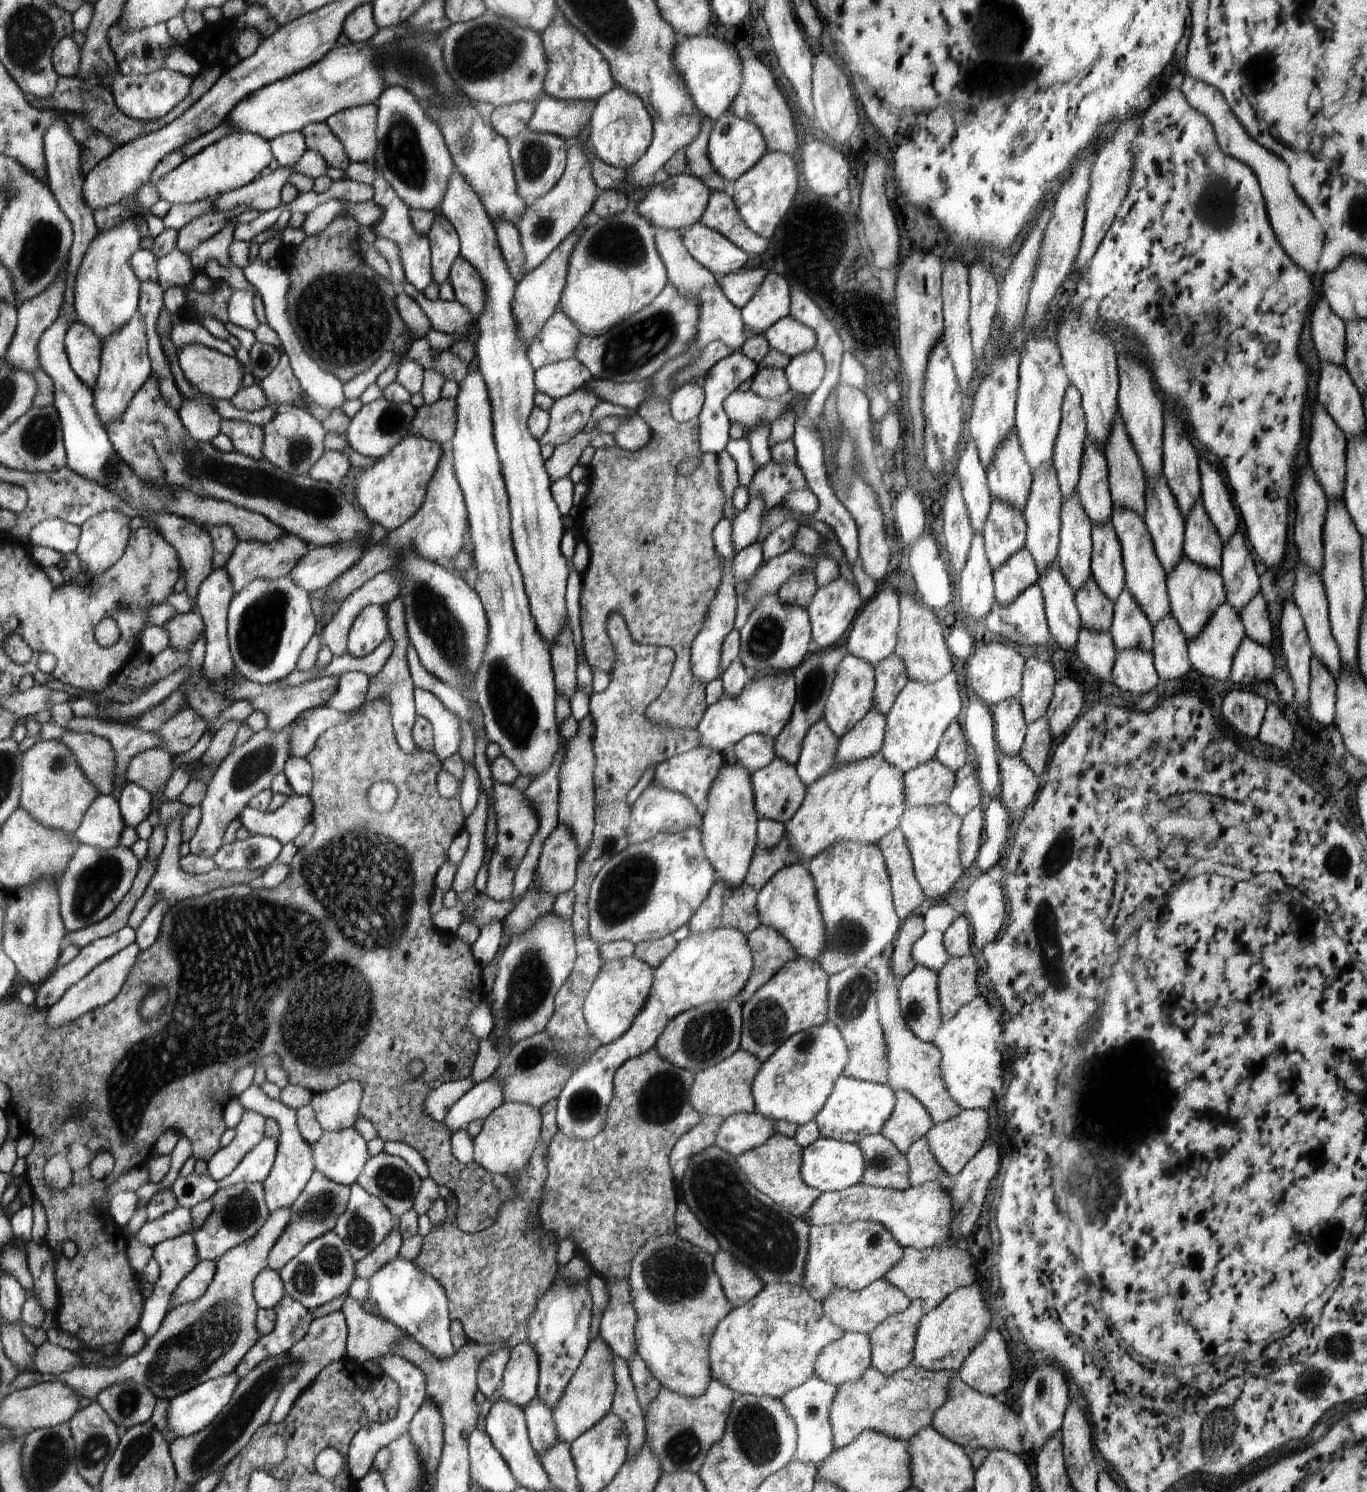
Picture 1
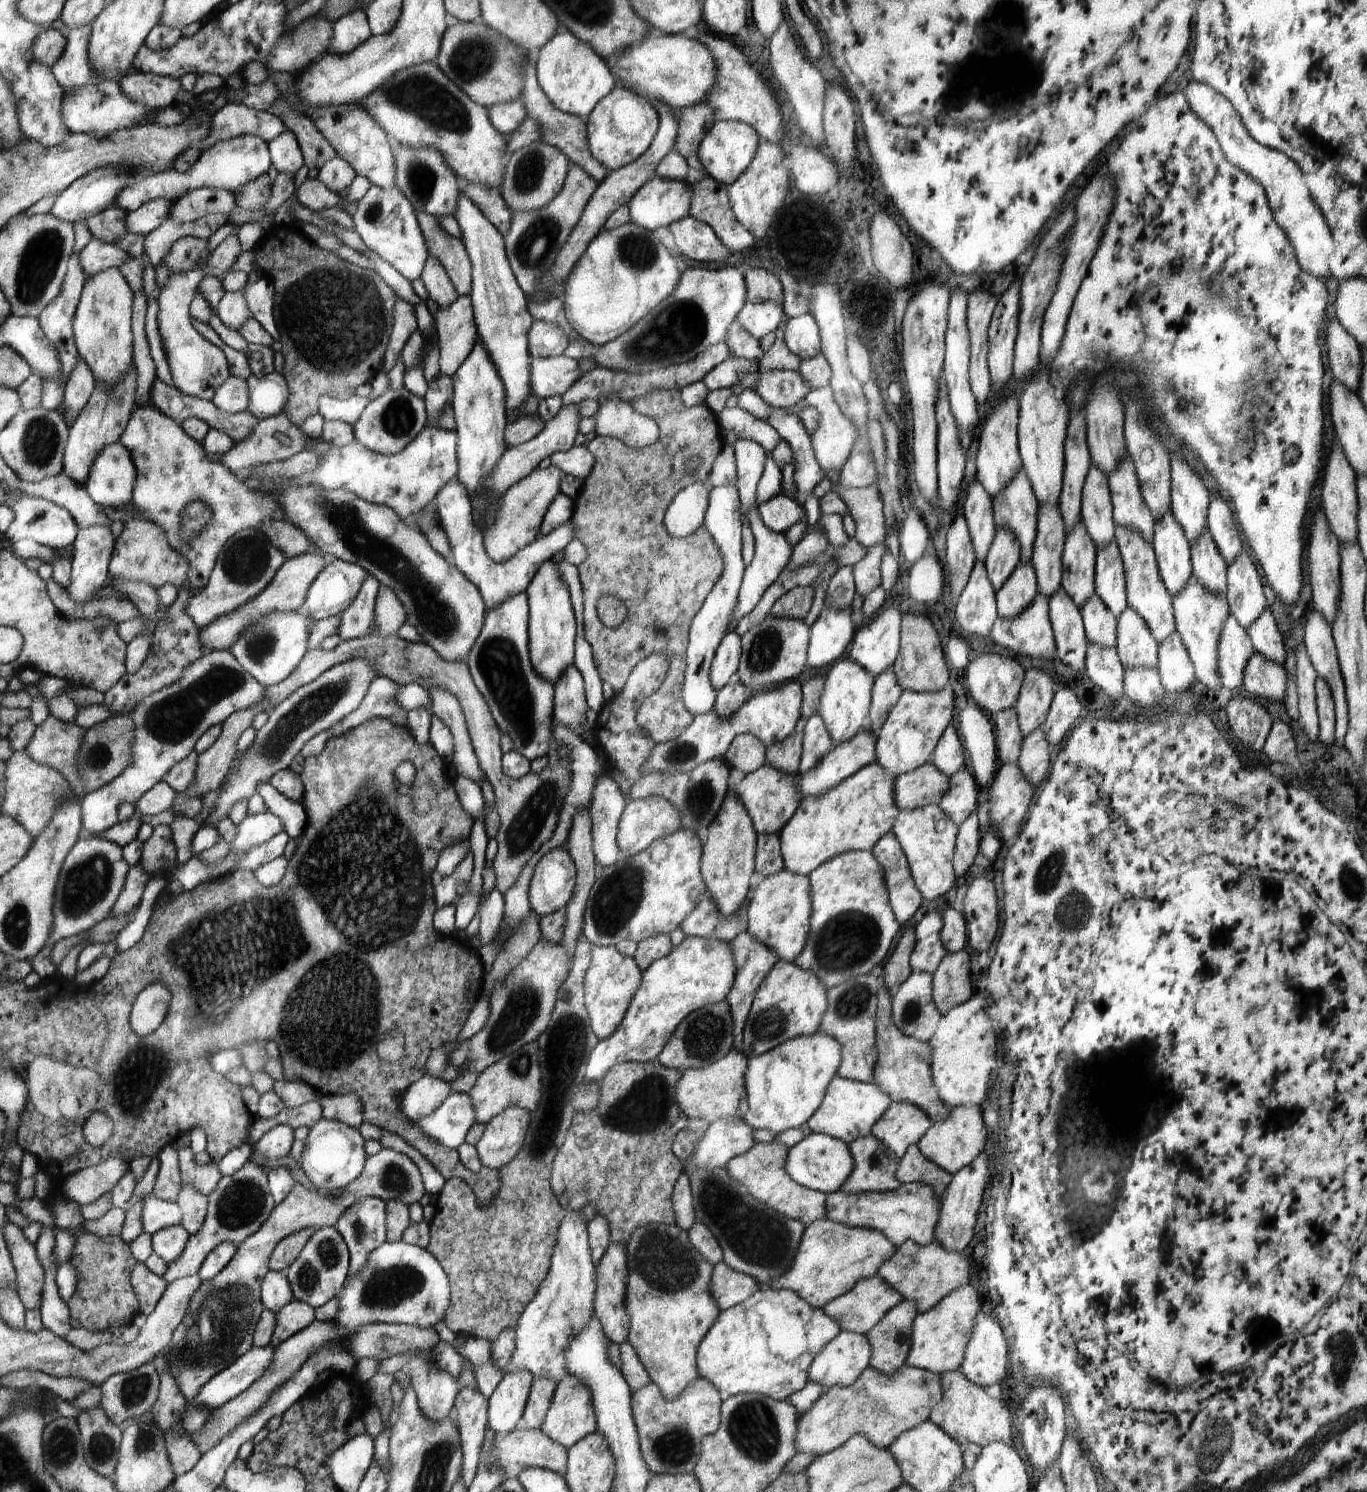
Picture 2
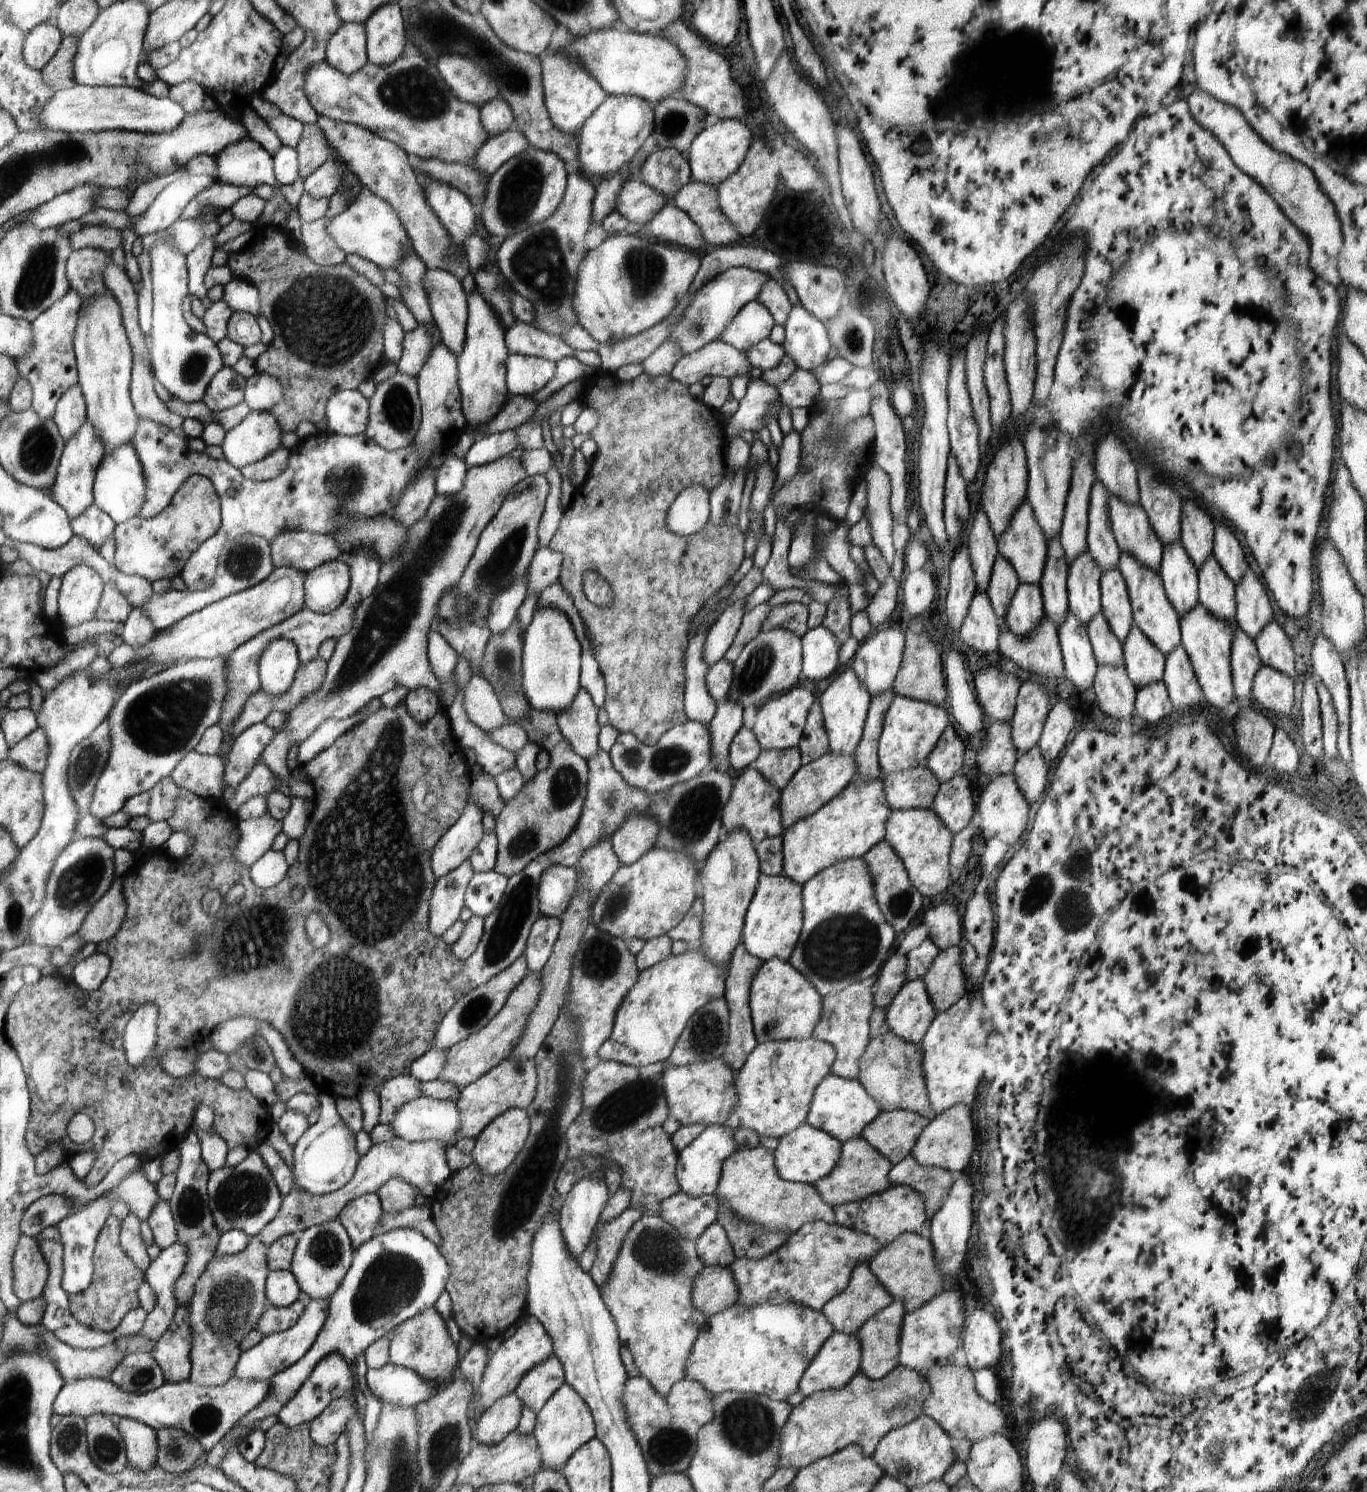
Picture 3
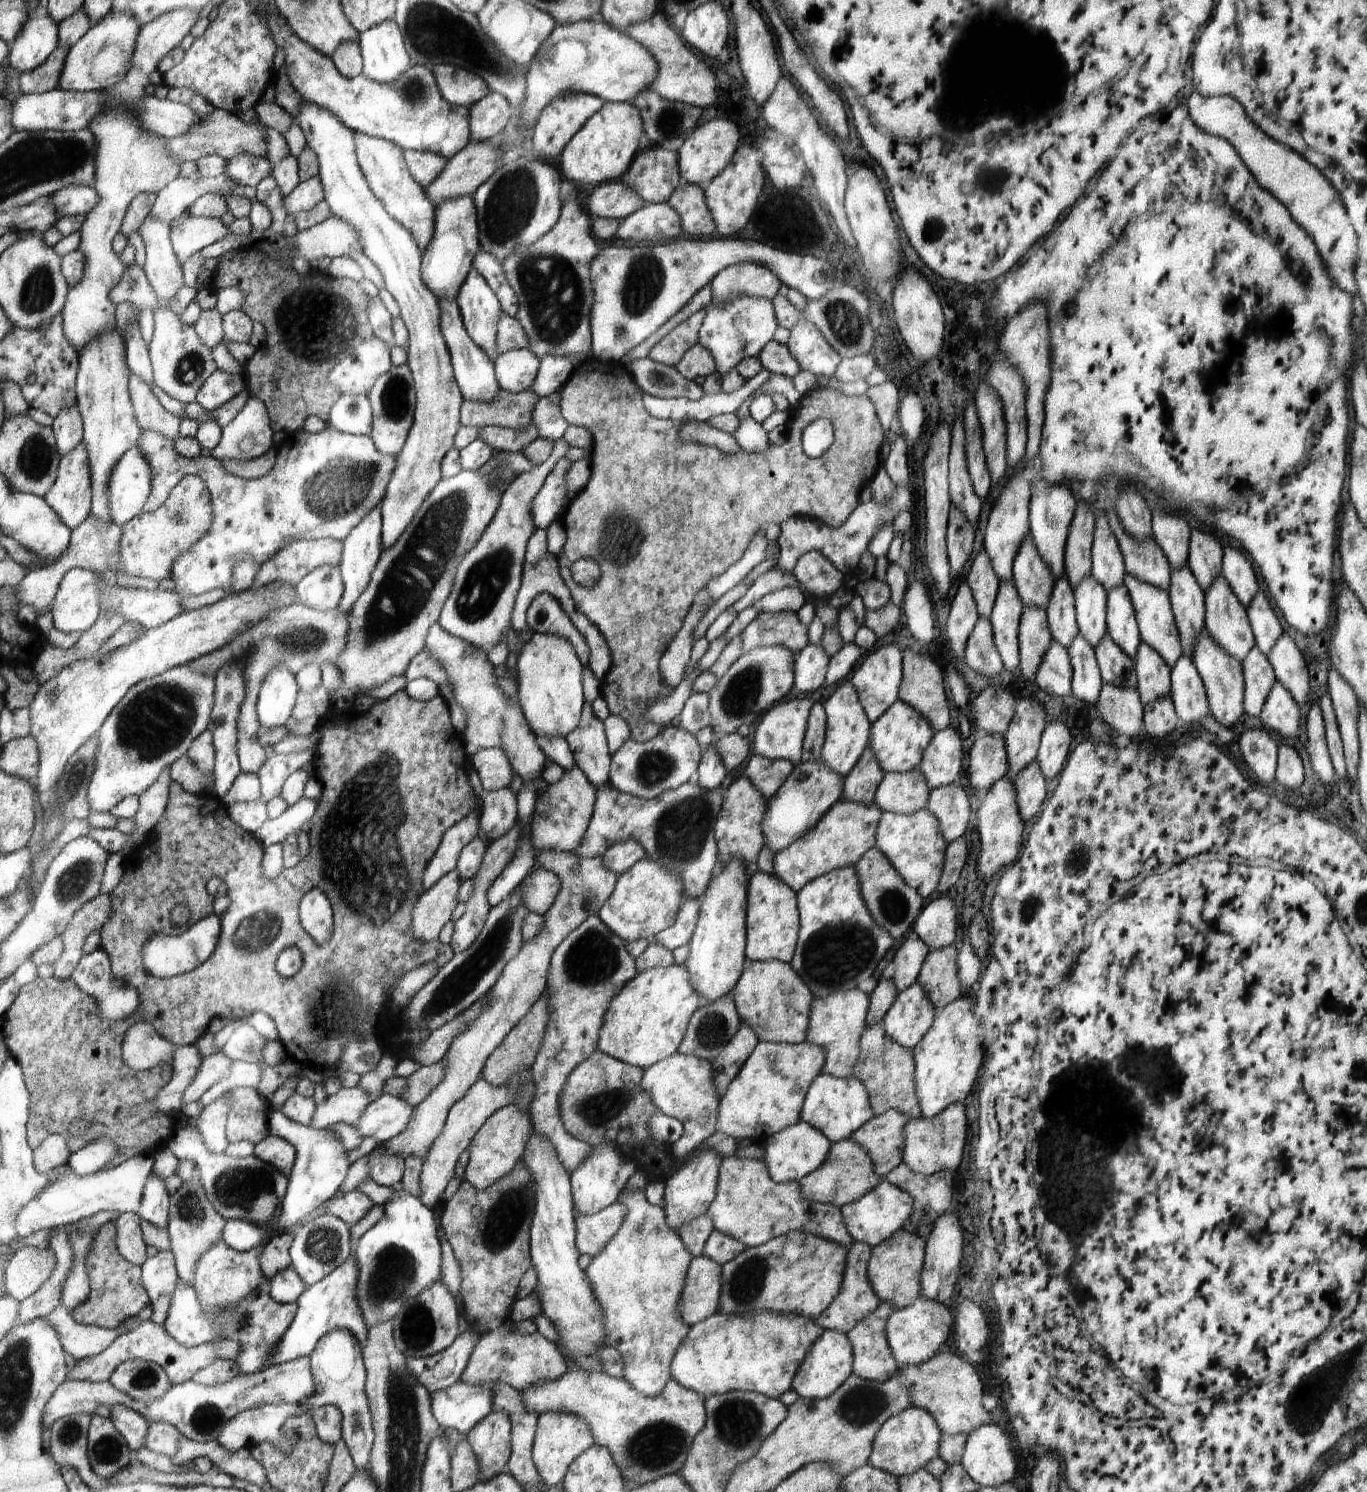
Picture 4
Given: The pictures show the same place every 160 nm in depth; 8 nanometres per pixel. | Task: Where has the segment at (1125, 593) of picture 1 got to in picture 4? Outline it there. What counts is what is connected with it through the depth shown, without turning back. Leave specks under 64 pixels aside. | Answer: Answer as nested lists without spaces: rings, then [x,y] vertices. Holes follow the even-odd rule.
[[[1144,641],[1138,645],[1137,656],[1133,659],[1137,676],[1135,688],[1143,706],[1147,707],[1154,700],[1169,695],[1171,668],[1167,662]]]

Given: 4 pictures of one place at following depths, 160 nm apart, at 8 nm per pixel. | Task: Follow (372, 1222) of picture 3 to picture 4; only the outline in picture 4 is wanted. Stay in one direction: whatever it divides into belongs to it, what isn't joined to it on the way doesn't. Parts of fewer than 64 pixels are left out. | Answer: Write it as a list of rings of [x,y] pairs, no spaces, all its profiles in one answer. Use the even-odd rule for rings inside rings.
[[[358,1190],[350,1191],[329,1200],[326,1213],[342,1219],[342,1222],[352,1227],[368,1214],[372,1205],[374,1204],[369,1195]]]

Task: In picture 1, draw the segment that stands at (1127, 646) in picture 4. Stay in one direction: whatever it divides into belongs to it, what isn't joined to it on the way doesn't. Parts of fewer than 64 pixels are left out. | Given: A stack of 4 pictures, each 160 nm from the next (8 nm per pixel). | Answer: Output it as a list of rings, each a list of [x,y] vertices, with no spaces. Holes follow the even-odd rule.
[[[1110,522],[1092,528],[1091,576],[1113,604],[1125,588],[1123,552]]]

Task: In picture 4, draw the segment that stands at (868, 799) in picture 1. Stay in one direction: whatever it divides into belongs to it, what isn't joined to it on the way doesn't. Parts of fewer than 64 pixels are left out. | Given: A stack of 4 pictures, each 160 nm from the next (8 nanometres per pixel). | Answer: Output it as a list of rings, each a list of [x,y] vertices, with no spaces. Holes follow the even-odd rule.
[[[850,799],[838,800],[820,822],[775,854],[774,872],[797,892],[809,882],[835,870],[854,867],[870,849],[877,846],[877,828],[884,812],[875,802],[862,804]]]

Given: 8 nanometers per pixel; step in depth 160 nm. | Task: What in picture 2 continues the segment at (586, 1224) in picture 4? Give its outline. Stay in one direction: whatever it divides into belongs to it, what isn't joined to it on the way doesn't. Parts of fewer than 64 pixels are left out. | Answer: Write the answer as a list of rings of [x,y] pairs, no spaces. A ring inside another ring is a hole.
[[[610,1243],[597,1266],[596,1304],[594,1314],[602,1322],[604,1332],[610,1338],[612,1344],[622,1344],[627,1340],[629,1333],[629,1316],[625,1307],[625,1296],[628,1282],[627,1258],[625,1245]]]

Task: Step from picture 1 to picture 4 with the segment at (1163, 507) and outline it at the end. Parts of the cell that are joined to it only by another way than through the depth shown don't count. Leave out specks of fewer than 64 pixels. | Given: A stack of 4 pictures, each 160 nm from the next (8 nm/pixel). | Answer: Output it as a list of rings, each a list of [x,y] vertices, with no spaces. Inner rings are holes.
[[[1188,565],[1172,571],[1169,599],[1183,654],[1191,658],[1194,641],[1205,627],[1205,592]]]

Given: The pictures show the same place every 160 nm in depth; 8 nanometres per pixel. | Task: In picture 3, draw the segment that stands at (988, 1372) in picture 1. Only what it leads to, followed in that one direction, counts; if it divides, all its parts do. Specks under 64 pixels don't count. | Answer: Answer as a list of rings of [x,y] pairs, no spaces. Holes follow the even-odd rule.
[[[972,1309],[966,1321],[963,1352],[971,1371],[989,1369],[998,1364],[1002,1350],[1002,1338],[998,1324],[986,1310]]]

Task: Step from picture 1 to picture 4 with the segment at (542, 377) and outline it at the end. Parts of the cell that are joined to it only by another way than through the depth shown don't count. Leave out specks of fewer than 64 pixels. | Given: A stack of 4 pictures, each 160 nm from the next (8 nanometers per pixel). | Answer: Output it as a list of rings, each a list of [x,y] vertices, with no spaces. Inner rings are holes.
[[[509,350],[496,357],[493,362],[495,377],[505,391],[519,393],[527,391],[540,374],[540,359],[531,350]]]

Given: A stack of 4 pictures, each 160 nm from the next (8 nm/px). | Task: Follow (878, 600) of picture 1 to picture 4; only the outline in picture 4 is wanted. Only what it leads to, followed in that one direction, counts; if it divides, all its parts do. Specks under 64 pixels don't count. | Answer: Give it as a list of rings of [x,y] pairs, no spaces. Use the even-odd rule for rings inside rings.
[[[888,643],[870,652],[860,666],[853,670],[851,681],[860,696],[861,705],[865,707],[871,722],[884,716],[898,701],[898,686],[902,682],[902,650],[896,643]]]

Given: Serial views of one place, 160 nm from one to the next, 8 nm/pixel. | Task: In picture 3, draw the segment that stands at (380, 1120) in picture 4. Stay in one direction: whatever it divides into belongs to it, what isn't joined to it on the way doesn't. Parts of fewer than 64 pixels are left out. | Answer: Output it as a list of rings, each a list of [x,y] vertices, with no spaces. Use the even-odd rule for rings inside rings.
[[[422,1096],[402,1106],[391,1125],[399,1140],[410,1143],[443,1141],[448,1147],[458,1141],[461,1113],[454,1100]]]

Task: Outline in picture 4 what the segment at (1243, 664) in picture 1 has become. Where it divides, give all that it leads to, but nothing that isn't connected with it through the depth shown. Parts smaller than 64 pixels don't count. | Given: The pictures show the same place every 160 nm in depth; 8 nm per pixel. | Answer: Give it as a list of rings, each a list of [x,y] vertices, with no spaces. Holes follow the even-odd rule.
[[[1278,680],[1272,684],[1259,717],[1269,732],[1276,730],[1288,738],[1299,733],[1301,717],[1299,704]]]

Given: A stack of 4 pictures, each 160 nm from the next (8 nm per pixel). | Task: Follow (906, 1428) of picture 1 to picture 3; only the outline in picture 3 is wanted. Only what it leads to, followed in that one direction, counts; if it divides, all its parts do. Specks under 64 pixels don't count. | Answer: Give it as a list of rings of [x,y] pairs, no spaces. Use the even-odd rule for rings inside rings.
[[[902,1364],[881,1379],[871,1379],[858,1372],[844,1389],[812,1393],[789,1414],[781,1432],[777,1468],[796,1467],[800,1470],[850,1445],[861,1446],[864,1453],[872,1457],[885,1434],[926,1415],[925,1402],[930,1396],[932,1386],[926,1373]]]

